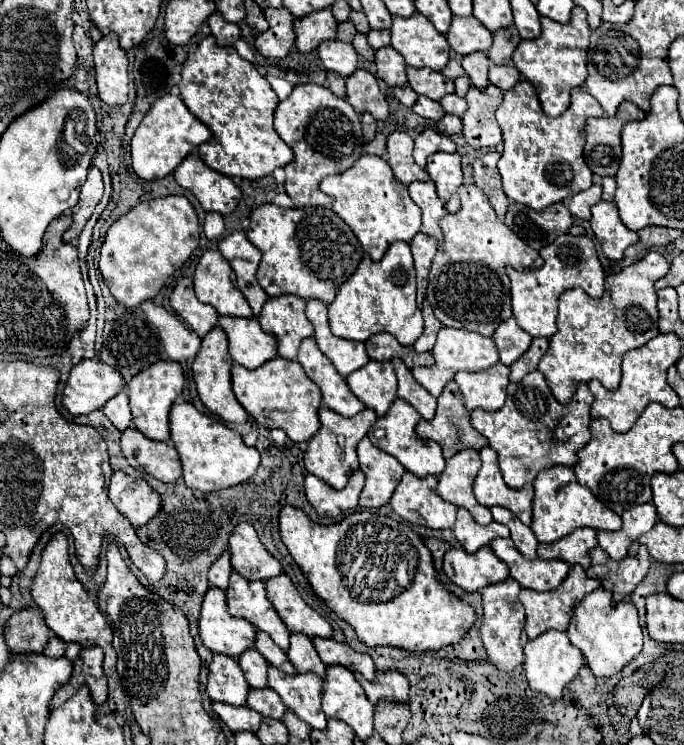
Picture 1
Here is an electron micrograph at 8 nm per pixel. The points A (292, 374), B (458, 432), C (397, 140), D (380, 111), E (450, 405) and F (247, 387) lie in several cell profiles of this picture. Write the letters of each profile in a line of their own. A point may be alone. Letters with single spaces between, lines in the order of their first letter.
A F
B E
C
D

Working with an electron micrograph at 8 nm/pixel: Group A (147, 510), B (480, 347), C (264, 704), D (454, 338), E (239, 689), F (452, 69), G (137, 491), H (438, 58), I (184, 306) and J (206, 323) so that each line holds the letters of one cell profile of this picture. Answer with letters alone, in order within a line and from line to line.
A G
B D
C
E
F
H
I J

